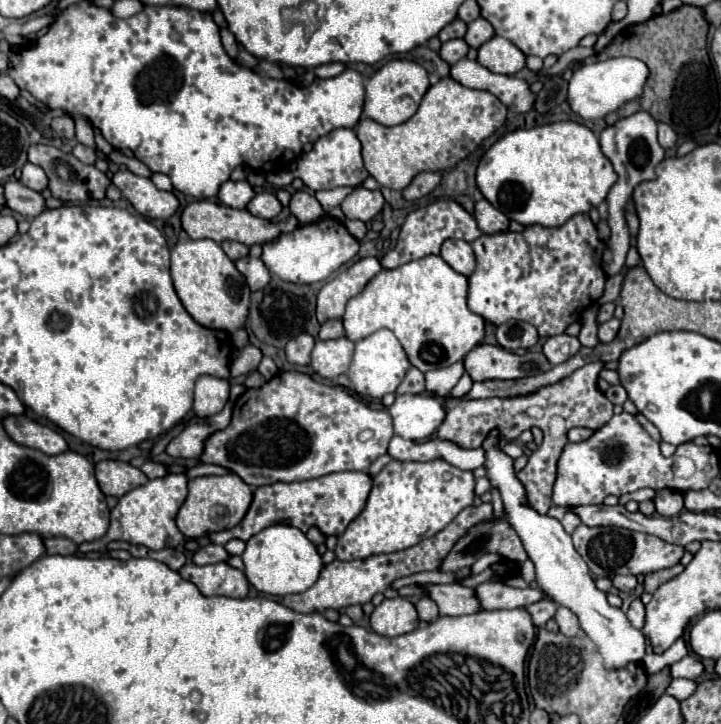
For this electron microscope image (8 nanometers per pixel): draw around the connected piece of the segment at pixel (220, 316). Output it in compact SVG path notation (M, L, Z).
M186 240L172 248L172 282L188 314L204 328L234 334L246 326L250 288L234 262L214 240Z

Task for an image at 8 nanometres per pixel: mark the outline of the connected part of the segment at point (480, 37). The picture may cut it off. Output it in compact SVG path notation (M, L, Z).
M478 18L478 20L472 20L468 24L468 30L464 34L464 42L472 48L480 48L486 40L490 40L494 36L494 28L490 22L486 22L484 18Z

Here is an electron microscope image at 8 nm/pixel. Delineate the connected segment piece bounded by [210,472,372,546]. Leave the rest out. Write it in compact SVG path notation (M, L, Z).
M334 472L306 482L274 482L268 486L260 486L254 490L252 504L242 522L230 530L210 534L210 540L222 546L232 538L240 538L246 542L250 536L278 522L296 526L302 532L308 532L312 526L316 526L326 536L332 534L342 536L348 524L364 510L370 490L372 490L372 476L368 472Z

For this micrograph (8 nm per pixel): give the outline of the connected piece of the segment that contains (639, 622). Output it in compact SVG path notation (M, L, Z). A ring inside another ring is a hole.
M634 600L630 604L630 610L626 612L626 616L628 616L628 620L632 622L634 628L642 630L642 626L644 626L644 604L640 600Z

